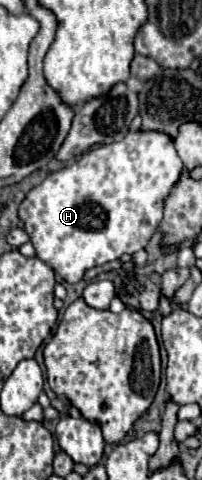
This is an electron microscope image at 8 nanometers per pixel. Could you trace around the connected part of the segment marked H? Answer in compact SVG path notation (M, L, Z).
M130 131L122 141L110 145L98 145L82 153L82 157L50 173L38 187L34 187L20 203L18 215L30 235L36 255L46 261L56 275L68 283L78 283L84 271L108 261L120 259L124 253L132 255L146 247L148 239L156 233L162 217L162 199L170 187L178 181L182 161L174 149L172 139L160 131Z

